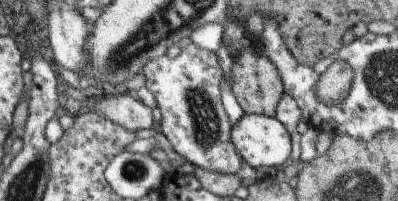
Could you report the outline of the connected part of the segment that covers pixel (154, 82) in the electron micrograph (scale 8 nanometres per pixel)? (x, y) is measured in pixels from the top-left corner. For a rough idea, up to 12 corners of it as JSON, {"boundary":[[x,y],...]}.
{"boundary":[[191,43],[143,74],[177,157],[233,175],[219,56]]}

